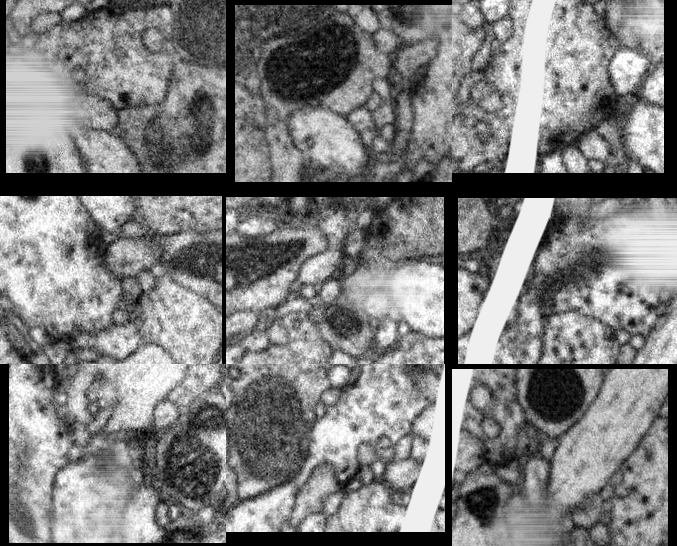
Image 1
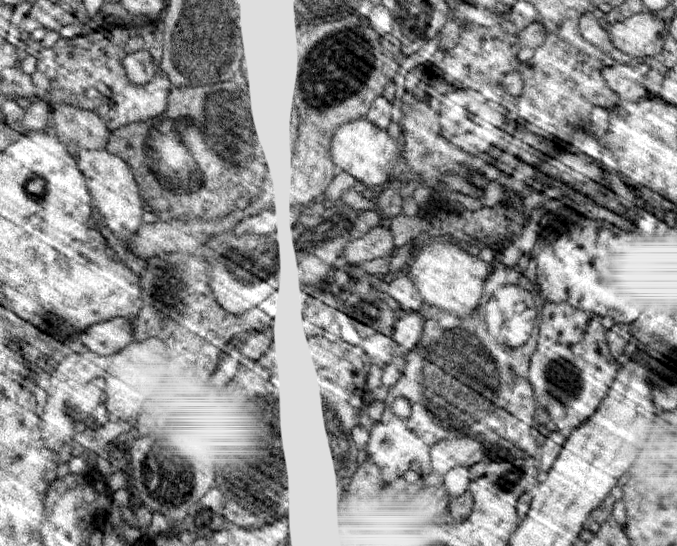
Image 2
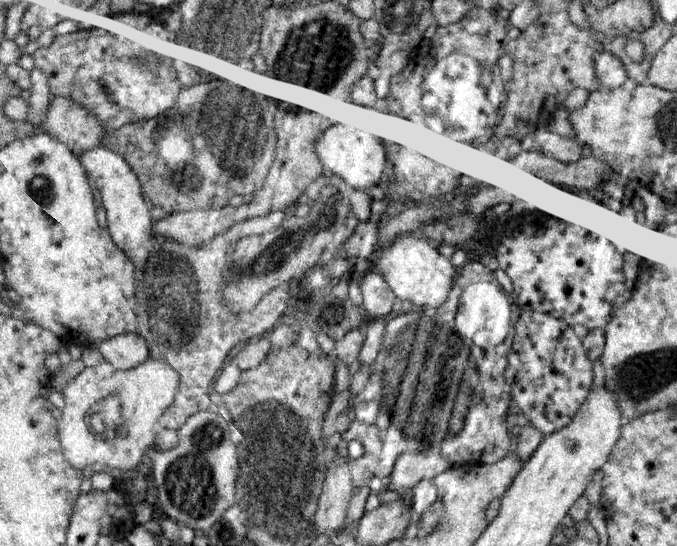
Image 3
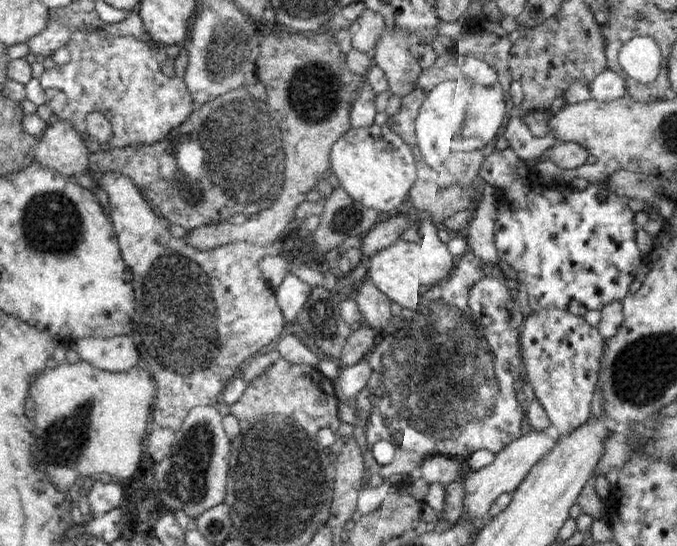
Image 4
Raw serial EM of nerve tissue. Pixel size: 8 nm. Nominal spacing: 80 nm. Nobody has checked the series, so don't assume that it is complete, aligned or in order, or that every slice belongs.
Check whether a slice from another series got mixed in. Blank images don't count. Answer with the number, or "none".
none

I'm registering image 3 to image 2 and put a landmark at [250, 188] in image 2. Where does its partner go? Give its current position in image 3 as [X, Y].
[249, 184]

